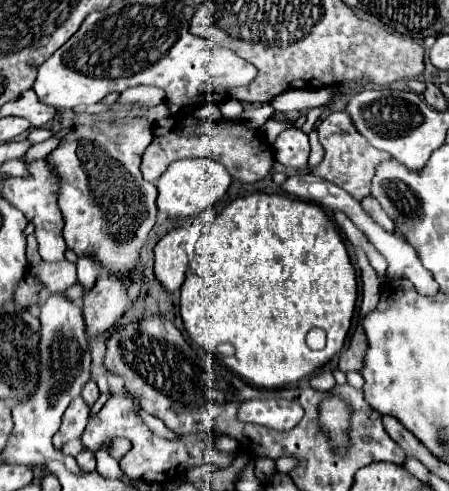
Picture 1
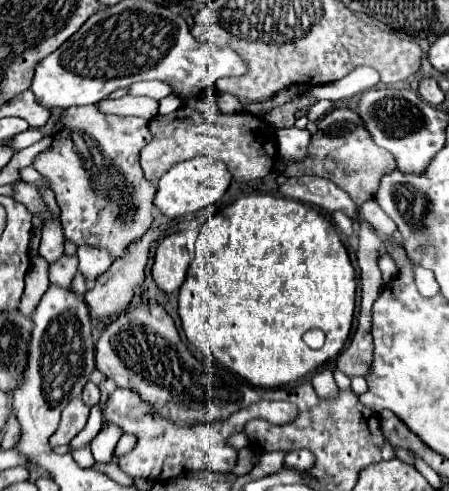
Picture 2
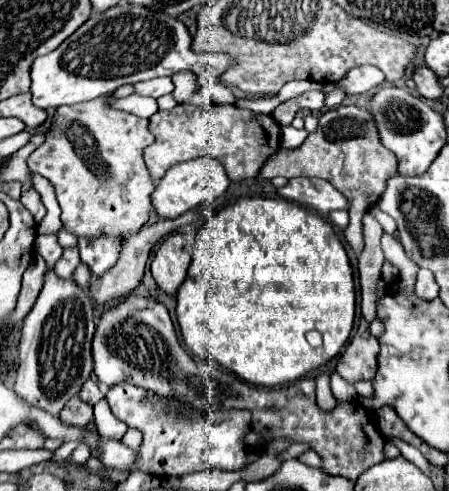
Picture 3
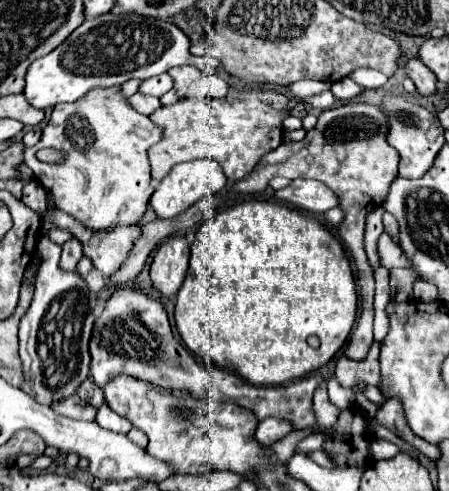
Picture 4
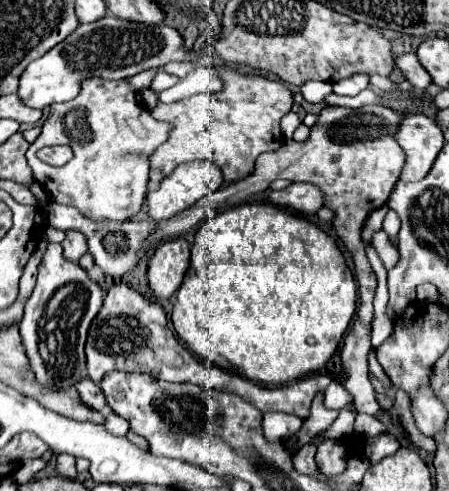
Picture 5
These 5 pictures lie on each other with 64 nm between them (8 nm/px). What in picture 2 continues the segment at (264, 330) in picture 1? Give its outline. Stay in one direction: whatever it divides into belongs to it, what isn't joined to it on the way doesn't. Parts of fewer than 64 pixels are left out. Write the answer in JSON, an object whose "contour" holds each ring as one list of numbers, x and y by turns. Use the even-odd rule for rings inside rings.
{"contour":[[254,194,240,197,221,208,202,226,192,262,186,250,184,232,168,234,156,248,152,276,168,294,182,286,178,296,178,314,182,318,182,328,188,342,200,348,204,354,214,356,218,362,254,386,278,388,282,384,300,380,336,356,344,348,352,328,356,306,356,272,350,264,348,252,332,222,320,214,318,208,300,204,296,200],[310,328,320,328,326,332,326,344,320,350,308,348,302,340,304,332]]}

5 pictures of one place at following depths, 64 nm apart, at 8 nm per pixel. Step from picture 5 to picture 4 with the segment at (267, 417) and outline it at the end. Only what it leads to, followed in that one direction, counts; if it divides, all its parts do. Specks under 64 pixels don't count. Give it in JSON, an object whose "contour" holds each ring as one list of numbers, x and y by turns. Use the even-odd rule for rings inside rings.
{"contour":[[266,418,262,424,258,424,254,436,262,446,270,446,272,442,280,440,288,432,292,432,292,424,284,420,276,420,276,418]]}

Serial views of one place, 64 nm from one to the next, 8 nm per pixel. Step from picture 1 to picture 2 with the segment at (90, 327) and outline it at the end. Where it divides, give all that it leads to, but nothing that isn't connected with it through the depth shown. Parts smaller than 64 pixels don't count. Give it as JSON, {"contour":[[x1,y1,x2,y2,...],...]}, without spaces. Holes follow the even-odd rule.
{"contour":[[174,222,164,224,160,230,148,230,136,244,132,244,128,248,128,252,126,252,124,258,116,260,108,268,108,272,104,272,102,276,98,276,94,288,90,292,86,292,86,296,84,296,84,302,88,304,88,312,92,316,92,324,94,326,98,326,100,322,110,322,110,320,118,318,128,308,128,304,132,302,132,296,134,296,134,288,144,282,144,268,146,268,146,262,148,262,150,244,162,234,162,230,168,230,172,226,174,226]]}

